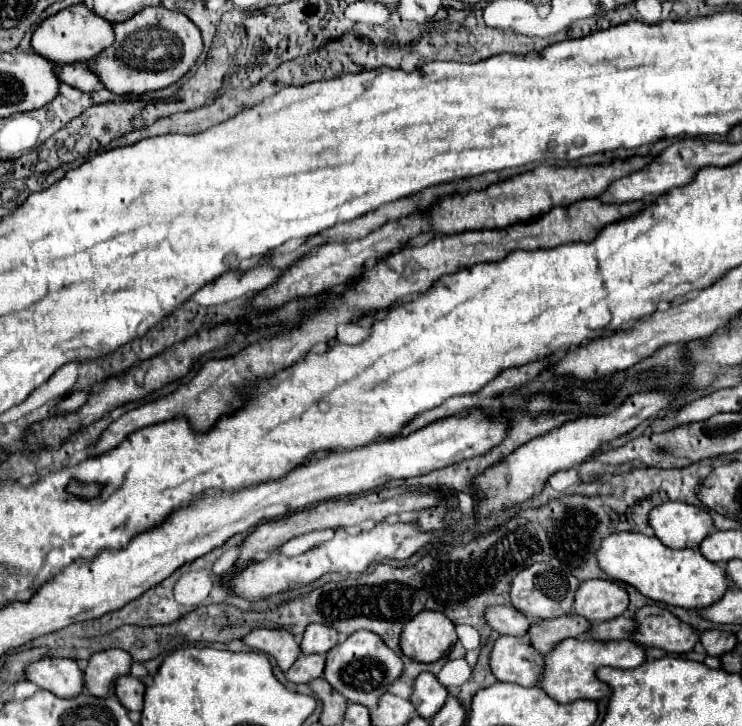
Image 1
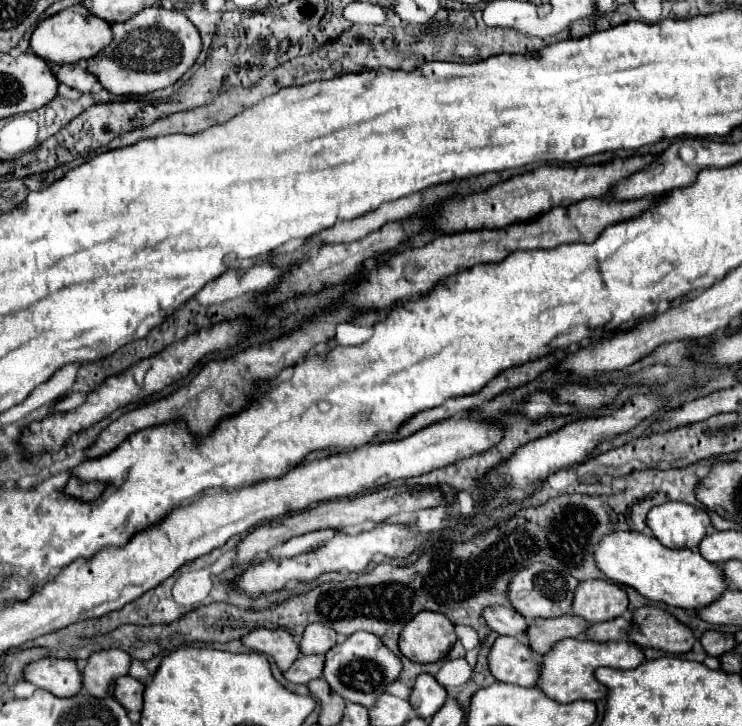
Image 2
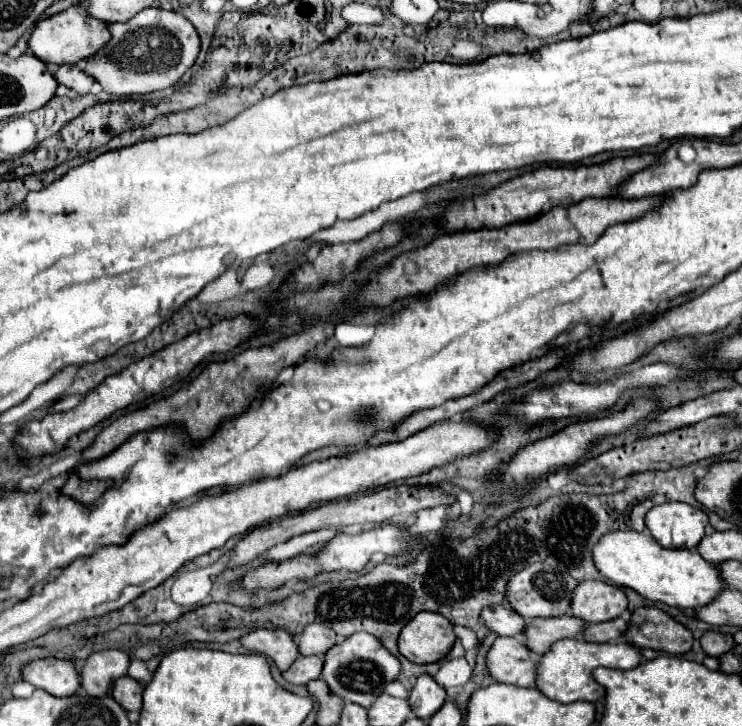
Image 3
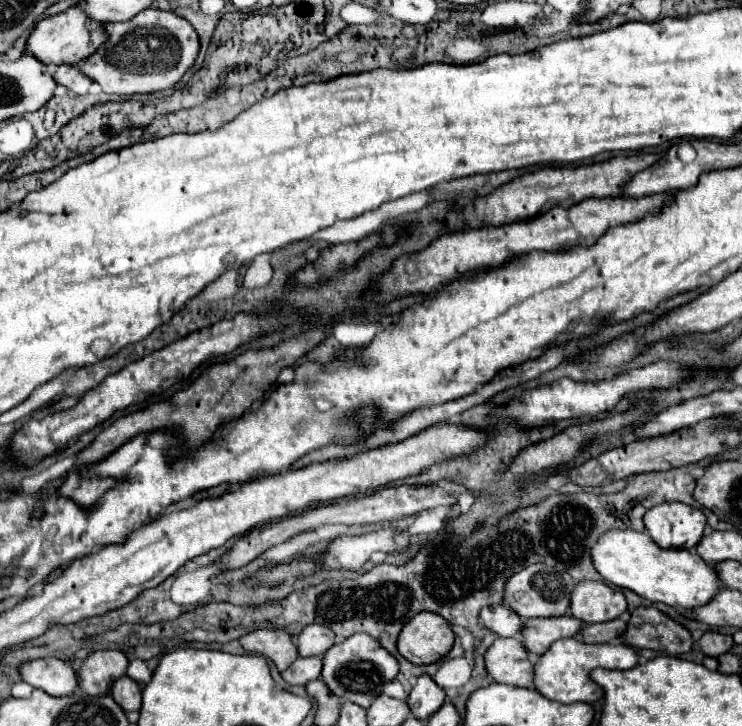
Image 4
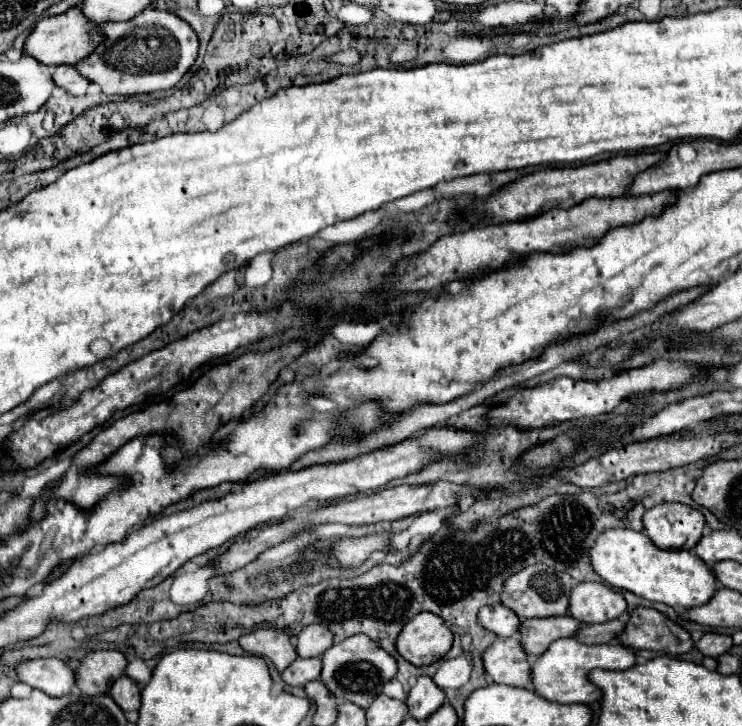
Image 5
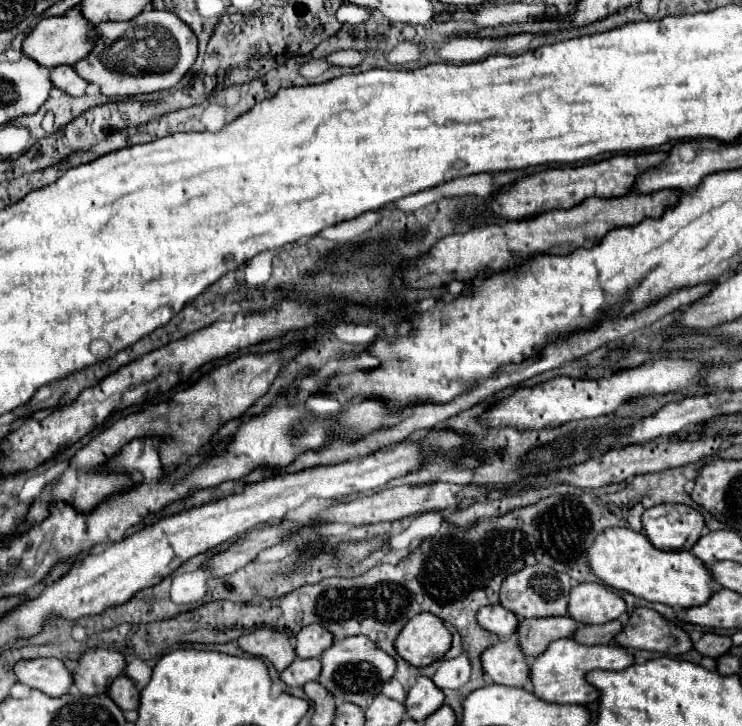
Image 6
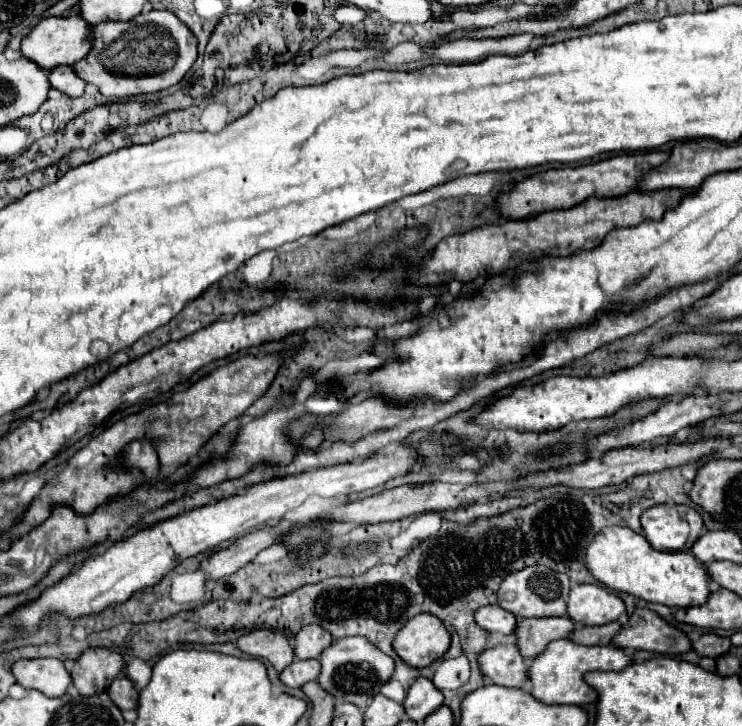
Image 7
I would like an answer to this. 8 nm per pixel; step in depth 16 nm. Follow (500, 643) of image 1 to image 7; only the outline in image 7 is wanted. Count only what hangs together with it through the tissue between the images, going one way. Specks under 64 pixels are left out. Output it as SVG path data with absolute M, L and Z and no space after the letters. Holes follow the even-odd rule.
M514 642L480 652L478 664L482 676L488 676L490 682L498 686L522 688L528 680L528 664Z

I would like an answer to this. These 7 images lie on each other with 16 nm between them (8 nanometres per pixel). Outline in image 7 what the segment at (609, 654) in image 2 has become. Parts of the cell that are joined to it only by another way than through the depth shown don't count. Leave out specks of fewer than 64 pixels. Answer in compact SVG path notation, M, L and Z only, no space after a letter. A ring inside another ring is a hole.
M568 638L562 640L554 640L546 646L546 650L542 654L538 654L530 668L528 668L528 692L544 702L544 704L588 704L588 702L596 702L596 692L582 680L582 676L590 670L620 670L626 668L632 660L624 654L624 650L608 644L608 646L580 646Z

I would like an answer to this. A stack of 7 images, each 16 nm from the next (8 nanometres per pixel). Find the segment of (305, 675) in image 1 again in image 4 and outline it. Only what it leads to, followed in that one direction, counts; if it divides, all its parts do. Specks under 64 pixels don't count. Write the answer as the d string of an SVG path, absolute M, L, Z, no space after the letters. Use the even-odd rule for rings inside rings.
M296 658L288 670L282 672L282 678L292 686L304 686L310 680L318 680L322 672L322 658Z

